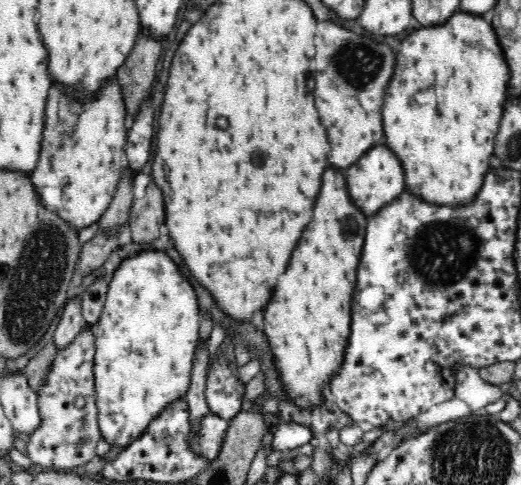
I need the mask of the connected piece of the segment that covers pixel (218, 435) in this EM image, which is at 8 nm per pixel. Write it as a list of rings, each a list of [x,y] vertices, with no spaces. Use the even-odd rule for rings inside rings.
[[[208,415],[203,420],[200,446],[194,446],[193,443],[194,451],[199,451],[206,458],[217,459],[222,456],[222,452],[226,448],[228,432],[229,421],[223,421],[216,417],[216,415]]]

